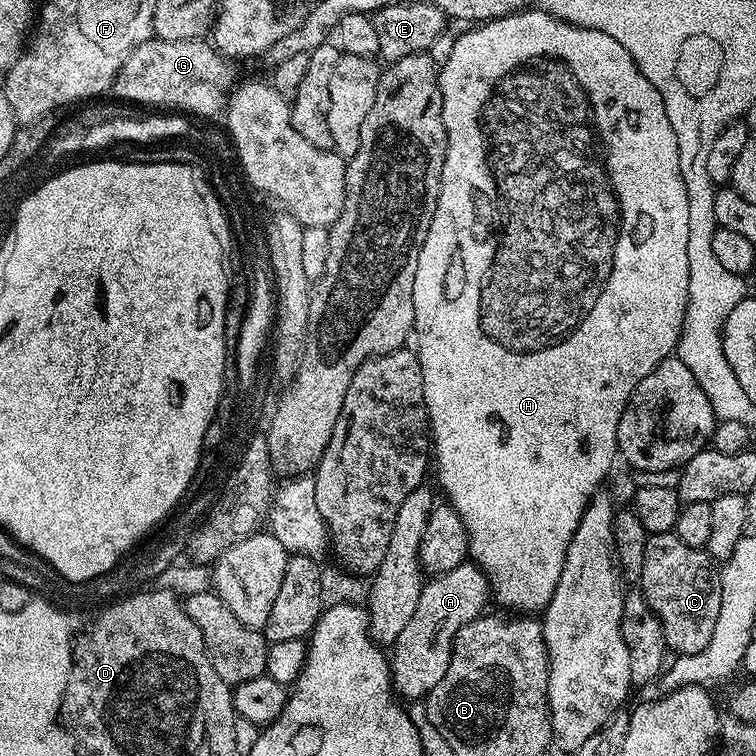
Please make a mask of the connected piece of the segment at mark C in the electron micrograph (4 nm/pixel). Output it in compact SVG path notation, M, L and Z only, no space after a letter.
M675 531L651 533L646 542L646 559L642 562L638 591L646 598L650 610L654 610L658 622L662 622L669 653L676 656L698 654L710 646L714 622L718 622L718 610L722 610L722 586L717 565L705 549L686 546Z

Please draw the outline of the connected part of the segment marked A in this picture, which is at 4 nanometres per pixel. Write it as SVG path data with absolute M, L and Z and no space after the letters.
M465 562L454 570L433 575L425 583L410 622L390 645L392 691L401 701L420 702L432 693L434 686L442 682L446 666L450 666L452 643L458 630L485 615L490 589L488 584L478 584L478 569L475 562Z

